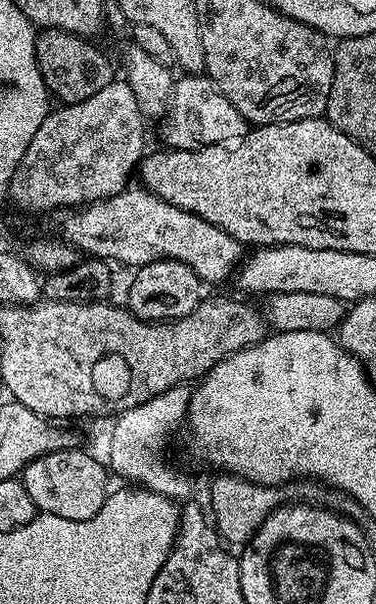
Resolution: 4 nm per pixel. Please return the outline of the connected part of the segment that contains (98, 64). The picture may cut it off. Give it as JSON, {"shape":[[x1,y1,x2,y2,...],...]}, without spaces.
{"shape":[[48,27,40,30,35,36,35,64,48,92,66,105,85,101,85,97,93,97,93,93,101,93,105,85,116,78,111,63,82,35,74,35,61,29]]}

